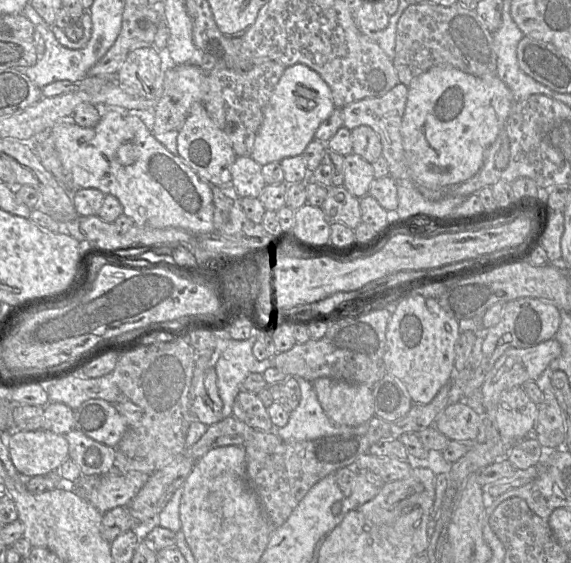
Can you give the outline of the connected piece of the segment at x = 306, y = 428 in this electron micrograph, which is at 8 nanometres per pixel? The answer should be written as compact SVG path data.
M299 376L294 379L300 387L300 403L290 412L288 423L284 427L274 428L274 432L283 441L315 440L333 435L366 433L367 424L349 427L332 422L320 405L312 382Z

